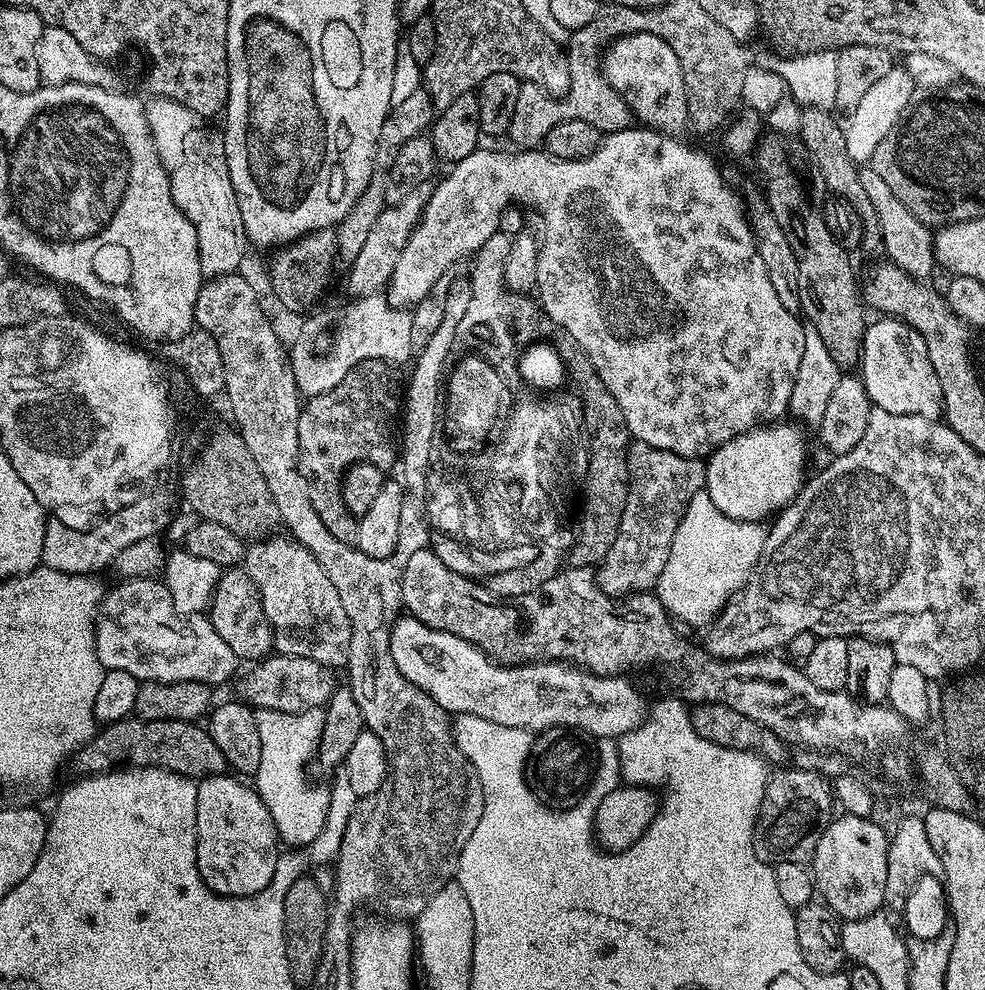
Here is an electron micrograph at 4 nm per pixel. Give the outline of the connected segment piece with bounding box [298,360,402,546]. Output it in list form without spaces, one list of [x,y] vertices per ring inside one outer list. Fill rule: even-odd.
[[[366,360],[353,367],[352,370],[338,383],[332,390],[317,396],[307,397],[306,403],[300,409],[300,417],[298,418],[298,462],[300,463],[300,473],[302,478],[306,478],[308,489],[310,490],[310,502],[314,506],[314,510],[318,514],[318,518],[322,518],[322,523],[326,526],[326,530],[330,530],[330,534],[334,534],[334,538],[338,538],[338,542],[346,542],[349,546],[355,546],[358,542],[358,526],[359,519],[350,514],[350,510],[346,508],[346,502],[342,498],[342,484],[344,475],[348,473],[348,469],[353,464],[373,464],[385,470],[391,469],[391,464],[395,465],[398,460],[398,421],[402,416],[402,380],[396,377],[397,370],[391,363],[384,360]]]

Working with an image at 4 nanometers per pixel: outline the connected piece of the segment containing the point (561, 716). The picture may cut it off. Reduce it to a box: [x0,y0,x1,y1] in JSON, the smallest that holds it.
[388,614,642,738]

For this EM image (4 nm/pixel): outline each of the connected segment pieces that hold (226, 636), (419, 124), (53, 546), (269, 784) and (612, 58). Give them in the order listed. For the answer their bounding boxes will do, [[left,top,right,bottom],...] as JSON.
[[210,566,273,662],[335,86,437,258],[43,484,174,573],[254,708,328,850],[606,32,688,130]]

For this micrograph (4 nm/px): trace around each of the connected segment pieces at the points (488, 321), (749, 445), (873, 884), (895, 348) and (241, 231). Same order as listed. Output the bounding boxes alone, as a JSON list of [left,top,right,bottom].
[[458,238,538,366],[704,422,806,522],[810,814,889,921],[862,318,944,420],[170,126,250,278]]

